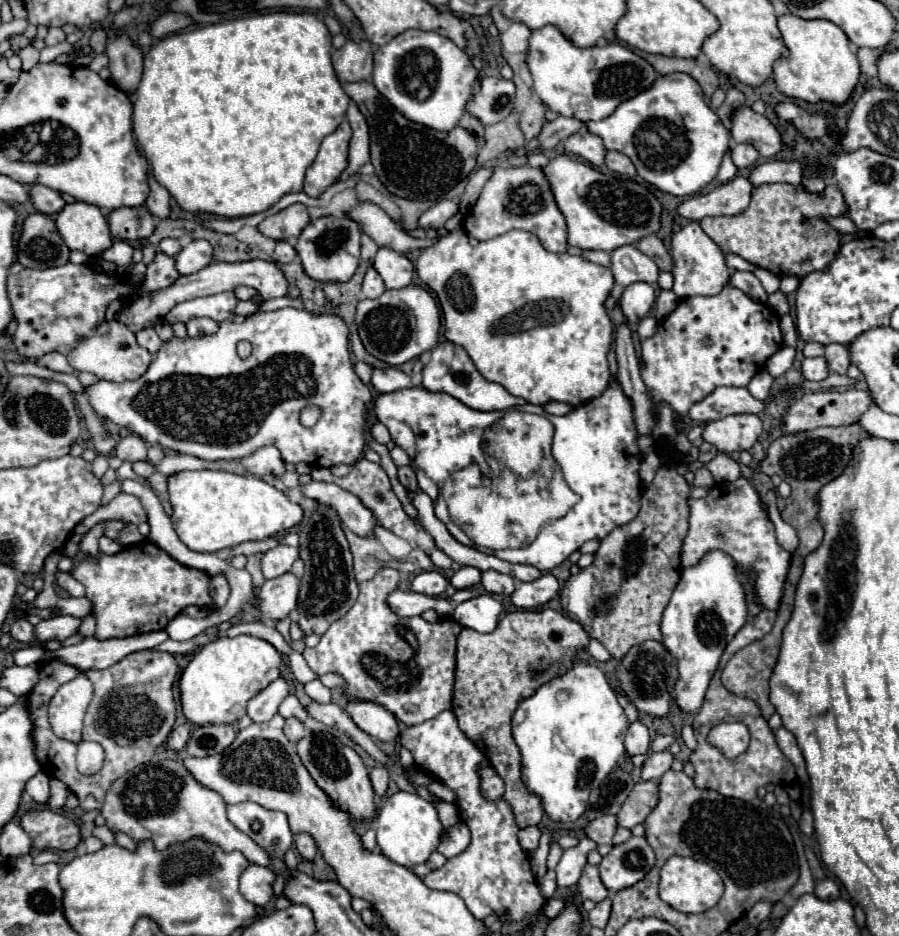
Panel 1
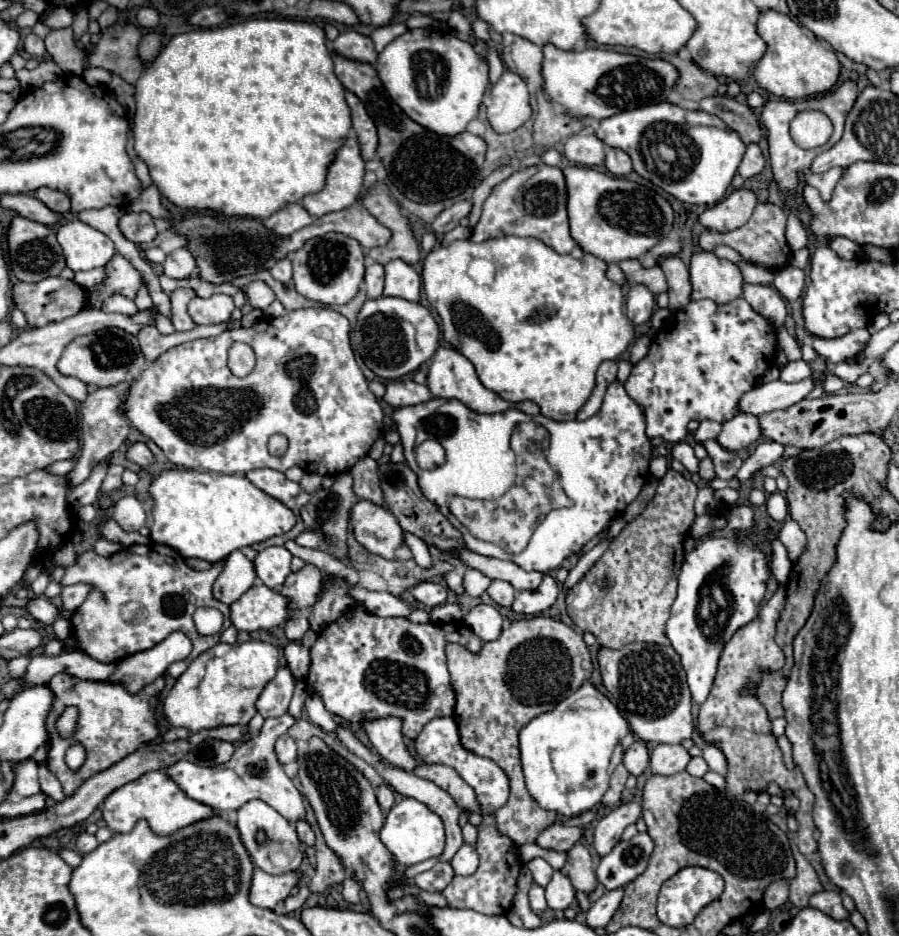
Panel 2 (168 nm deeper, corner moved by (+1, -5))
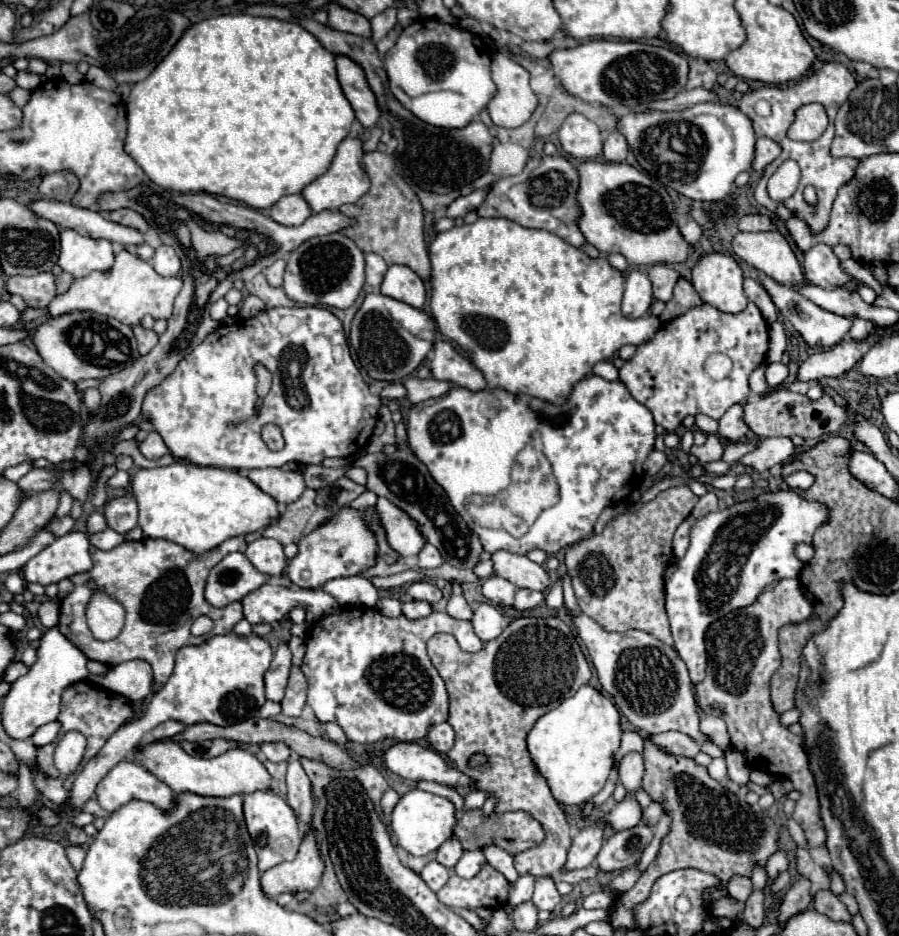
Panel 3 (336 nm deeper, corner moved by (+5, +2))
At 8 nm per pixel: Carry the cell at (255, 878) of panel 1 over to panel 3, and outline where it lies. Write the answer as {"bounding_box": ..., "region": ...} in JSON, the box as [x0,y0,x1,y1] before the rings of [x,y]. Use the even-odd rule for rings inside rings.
{"bounding_box":[262,831,324,897],"region":[[[308,831],[300,843],[300,851],[294,861],[284,861],[262,873],[262,891],[268,897],[276,897],[280,893],[312,891],[318,887],[324,871],[324,861],[320,857],[316,837]]]}

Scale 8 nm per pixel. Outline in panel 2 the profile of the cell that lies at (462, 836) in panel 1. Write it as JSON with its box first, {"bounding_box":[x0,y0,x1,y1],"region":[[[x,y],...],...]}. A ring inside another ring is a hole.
{"bounding_box":[450,844,478,876],"region":[[[464,844],[458,850],[458,854],[454,854],[454,858],[452,858],[450,864],[452,864],[454,872],[460,874],[460,876],[474,874],[476,868],[478,868],[478,852],[476,852],[476,848],[470,846],[470,844]]]}

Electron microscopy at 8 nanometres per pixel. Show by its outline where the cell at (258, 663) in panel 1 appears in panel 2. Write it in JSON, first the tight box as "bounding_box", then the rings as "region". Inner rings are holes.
{"bounding_box":[164,640,278,732],"region":[[[262,640],[216,644],[202,652],[176,680],[174,688],[164,700],[168,722],[172,726],[188,728],[190,732],[212,730],[228,724],[246,726],[256,714],[254,702],[258,700],[264,686],[276,676],[278,656],[278,648]]]}

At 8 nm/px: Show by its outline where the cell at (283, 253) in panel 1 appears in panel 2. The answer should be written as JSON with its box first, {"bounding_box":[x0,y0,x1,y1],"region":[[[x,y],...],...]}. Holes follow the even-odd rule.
{"bounding_box":[270,258,292,282],"region":[[[282,258],[278,260],[272,268],[270,268],[270,274],[280,280],[280,282],[290,282],[292,280],[292,264],[288,258]]]}

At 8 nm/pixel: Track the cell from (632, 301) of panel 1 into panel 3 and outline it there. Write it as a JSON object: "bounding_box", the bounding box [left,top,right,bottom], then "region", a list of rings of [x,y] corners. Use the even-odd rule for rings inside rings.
{"bounding_box":[622,269,652,317],"region":[[[632,269],[626,275],[624,295],[622,295],[622,313],[626,317],[642,317],[652,305],[652,283],[648,275],[640,269]]]}

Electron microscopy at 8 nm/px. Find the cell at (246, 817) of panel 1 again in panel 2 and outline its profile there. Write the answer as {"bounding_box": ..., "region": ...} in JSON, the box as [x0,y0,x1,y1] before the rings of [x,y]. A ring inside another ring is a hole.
{"bounding_box":[236,800,304,874],"region":[[[250,800],[242,808],[238,808],[236,810],[236,826],[240,830],[242,844],[250,852],[252,862],[258,868],[262,868],[264,872],[284,874],[284,872],[292,872],[300,866],[304,854],[300,850],[300,840],[296,836],[294,826],[282,814],[278,814],[272,806],[268,806],[266,802]]]}

